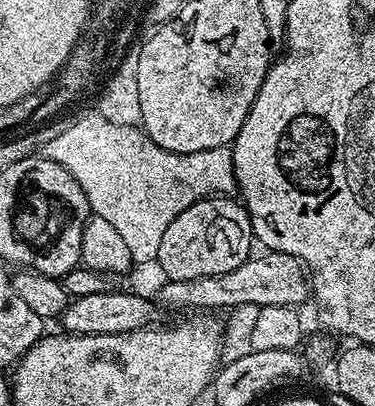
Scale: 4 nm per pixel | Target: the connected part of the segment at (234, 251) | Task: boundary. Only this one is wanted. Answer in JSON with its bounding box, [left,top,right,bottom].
[157,197,253,281]

